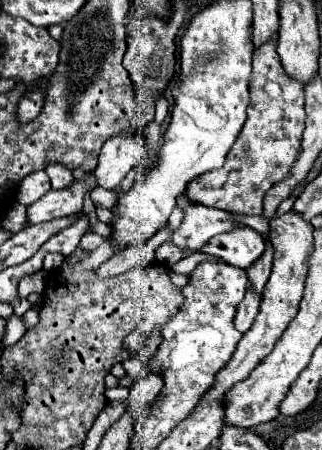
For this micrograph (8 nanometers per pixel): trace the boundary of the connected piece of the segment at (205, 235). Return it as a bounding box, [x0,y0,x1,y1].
[172,192,238,252]

